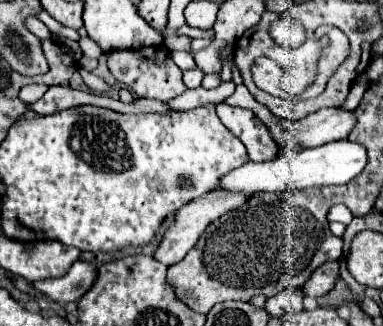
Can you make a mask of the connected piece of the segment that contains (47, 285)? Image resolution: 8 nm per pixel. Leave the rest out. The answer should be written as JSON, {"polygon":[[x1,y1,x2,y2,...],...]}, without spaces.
{"polygon":[[76,261,70,271,60,279,46,279,46,281,34,281,32,285,42,291,48,299,58,303,78,301,94,283,96,279,96,267,92,263]]}

